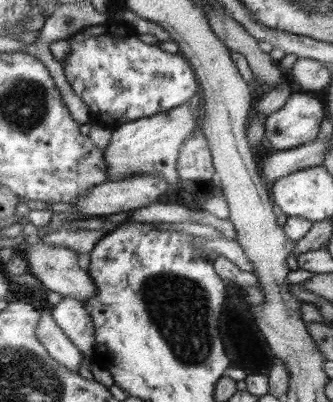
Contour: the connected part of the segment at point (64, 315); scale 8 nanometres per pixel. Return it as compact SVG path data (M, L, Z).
M63 299L54 306L51 314L62 333L74 343L83 356L86 356L86 359L92 358L96 350L94 326L88 310L84 308L83 301Z

